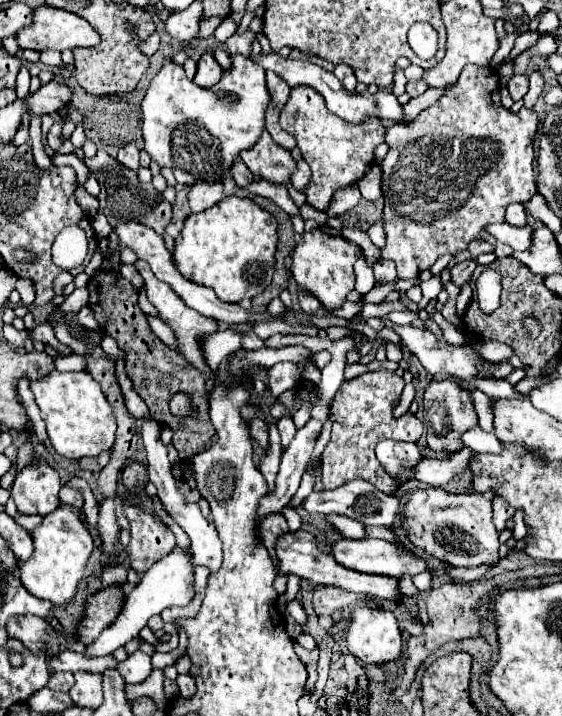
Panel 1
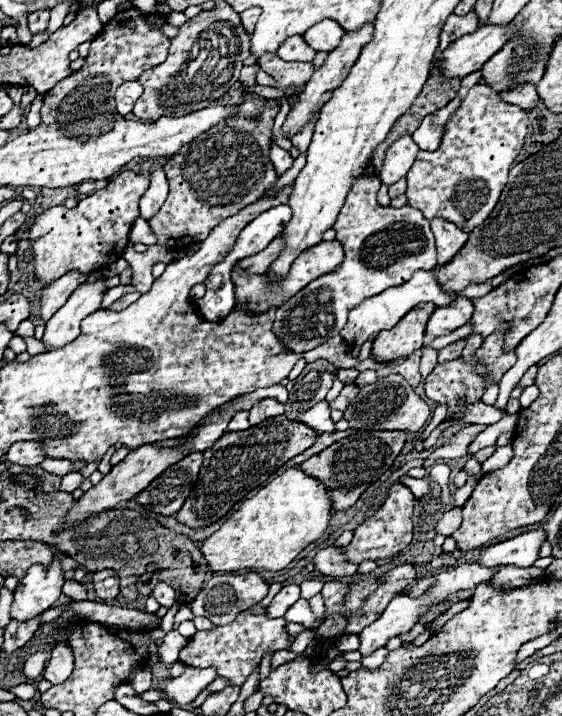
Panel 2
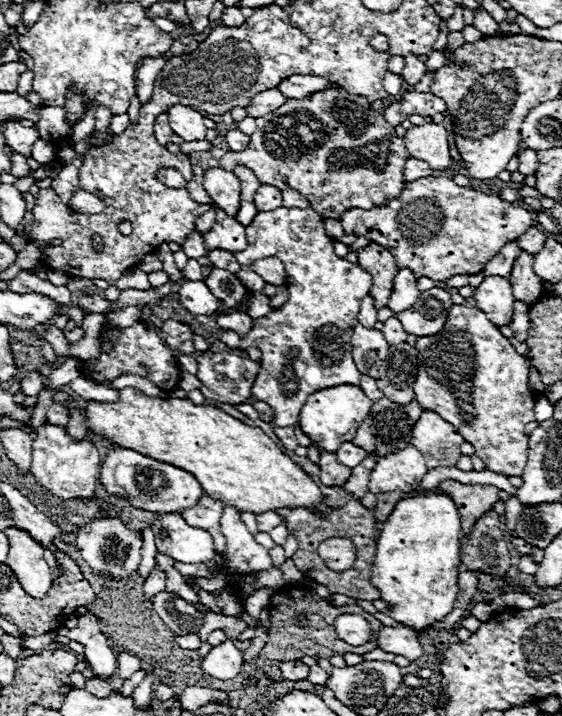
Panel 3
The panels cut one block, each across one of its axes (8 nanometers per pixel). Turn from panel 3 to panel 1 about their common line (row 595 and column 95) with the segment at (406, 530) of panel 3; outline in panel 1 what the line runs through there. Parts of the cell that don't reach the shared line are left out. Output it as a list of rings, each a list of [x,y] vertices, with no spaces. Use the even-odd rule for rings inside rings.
[[[50,372],[46,378],[30,382],[30,390],[40,406],[42,420],[46,422],[46,432],[50,444],[58,454],[66,458],[80,460],[84,456],[98,456],[108,452],[116,442],[116,418],[102,394],[102,388],[86,372]]]

